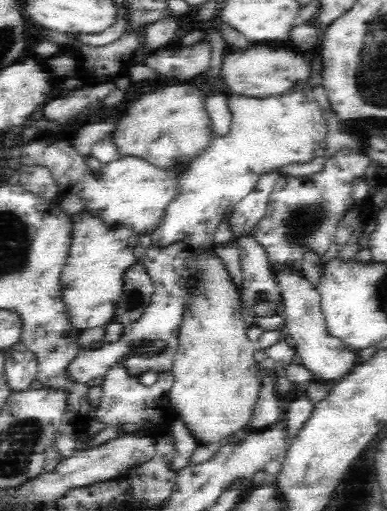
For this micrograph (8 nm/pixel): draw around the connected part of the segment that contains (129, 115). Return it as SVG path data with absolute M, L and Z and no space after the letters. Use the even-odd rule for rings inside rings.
M196 81L159 88L151 94L138 94L125 108L111 135L118 155L123 158L136 156L163 170L183 170L189 160L206 147L209 134L213 132L204 107L205 99L203 90Z

